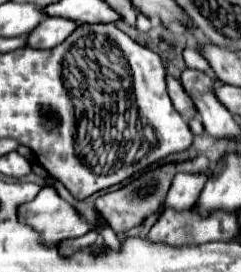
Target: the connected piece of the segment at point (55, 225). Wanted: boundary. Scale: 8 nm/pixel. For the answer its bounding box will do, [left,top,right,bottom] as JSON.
[19,186,91,244]

